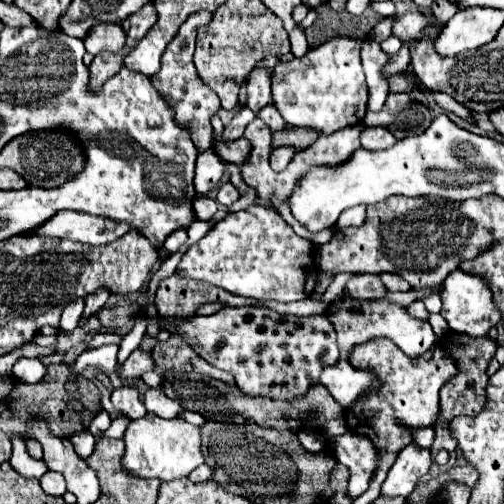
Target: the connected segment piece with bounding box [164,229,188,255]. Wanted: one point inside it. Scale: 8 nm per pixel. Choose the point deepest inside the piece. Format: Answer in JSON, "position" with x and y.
{"position":[178,238]}

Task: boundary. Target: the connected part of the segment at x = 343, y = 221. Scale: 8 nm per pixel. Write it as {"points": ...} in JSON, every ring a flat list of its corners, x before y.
{"points":[[358,205,358,207,350,207,346,211,342,211,340,219,338,219,338,229,346,229,346,227,358,227,362,225,366,219,366,207]]}

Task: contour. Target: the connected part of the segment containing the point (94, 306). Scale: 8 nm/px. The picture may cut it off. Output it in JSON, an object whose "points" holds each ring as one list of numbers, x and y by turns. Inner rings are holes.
{"points":[[100,287,100,289,96,289,92,295,88,295,88,297,86,297,84,317,94,315,94,313,96,313,100,307,104,307,104,305,106,305,106,301,110,299,110,295,112,295,112,291,110,291,108,287]]}

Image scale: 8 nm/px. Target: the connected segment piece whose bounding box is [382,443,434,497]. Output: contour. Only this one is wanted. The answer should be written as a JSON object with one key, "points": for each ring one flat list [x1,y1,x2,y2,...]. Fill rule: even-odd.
{"points":[[411,443,400,451,392,471,388,471,388,479,384,481,382,495,384,497,408,497,416,487,418,479,428,473,430,465,434,463,428,449]]}

